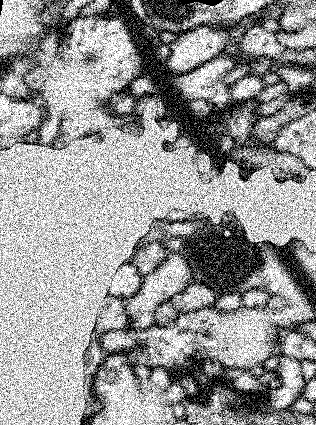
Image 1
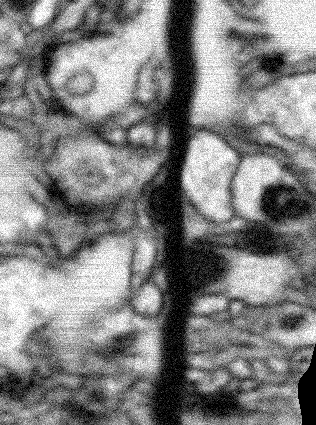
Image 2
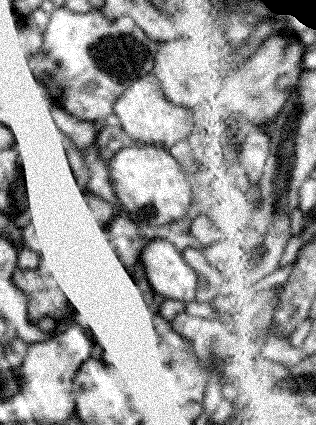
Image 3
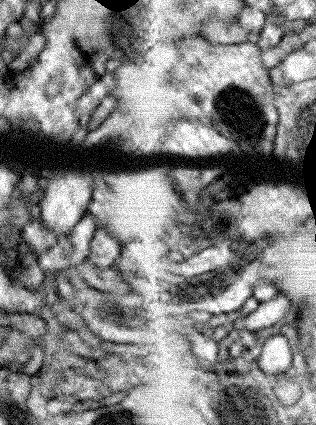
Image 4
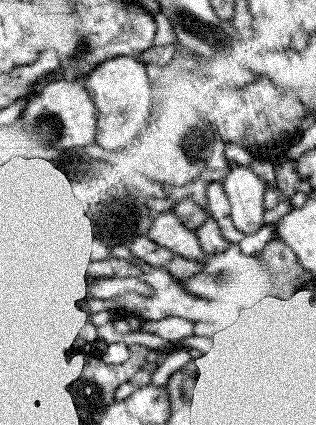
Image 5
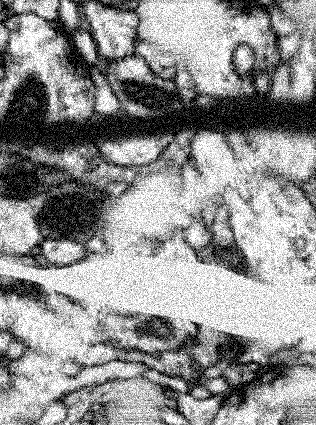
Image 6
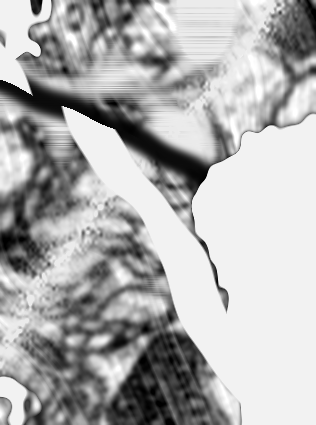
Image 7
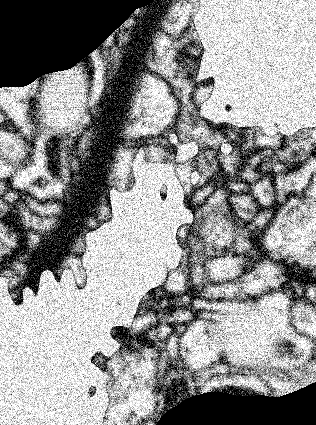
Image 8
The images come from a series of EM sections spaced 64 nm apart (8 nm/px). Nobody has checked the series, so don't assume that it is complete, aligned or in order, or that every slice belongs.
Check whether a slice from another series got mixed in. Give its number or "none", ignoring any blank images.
none

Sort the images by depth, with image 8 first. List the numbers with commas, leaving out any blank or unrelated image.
8, 1, 2, 5, 6, 3, 4, 7

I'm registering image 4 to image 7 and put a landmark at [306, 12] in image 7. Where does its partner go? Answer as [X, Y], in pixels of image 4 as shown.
[251, 102]

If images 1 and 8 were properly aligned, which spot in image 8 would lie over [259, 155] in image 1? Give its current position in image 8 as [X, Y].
[174, 61]

